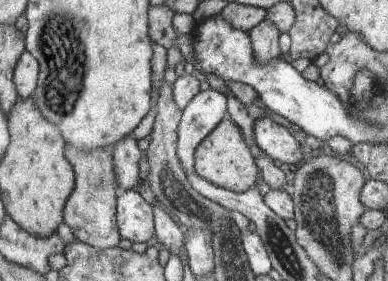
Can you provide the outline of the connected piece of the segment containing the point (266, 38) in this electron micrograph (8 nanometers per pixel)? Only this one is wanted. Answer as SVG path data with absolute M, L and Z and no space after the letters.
M268 18L250 32L252 36L252 46L254 46L254 56L258 64L268 64L270 60L276 60L282 52L280 51L280 28L270 22Z

